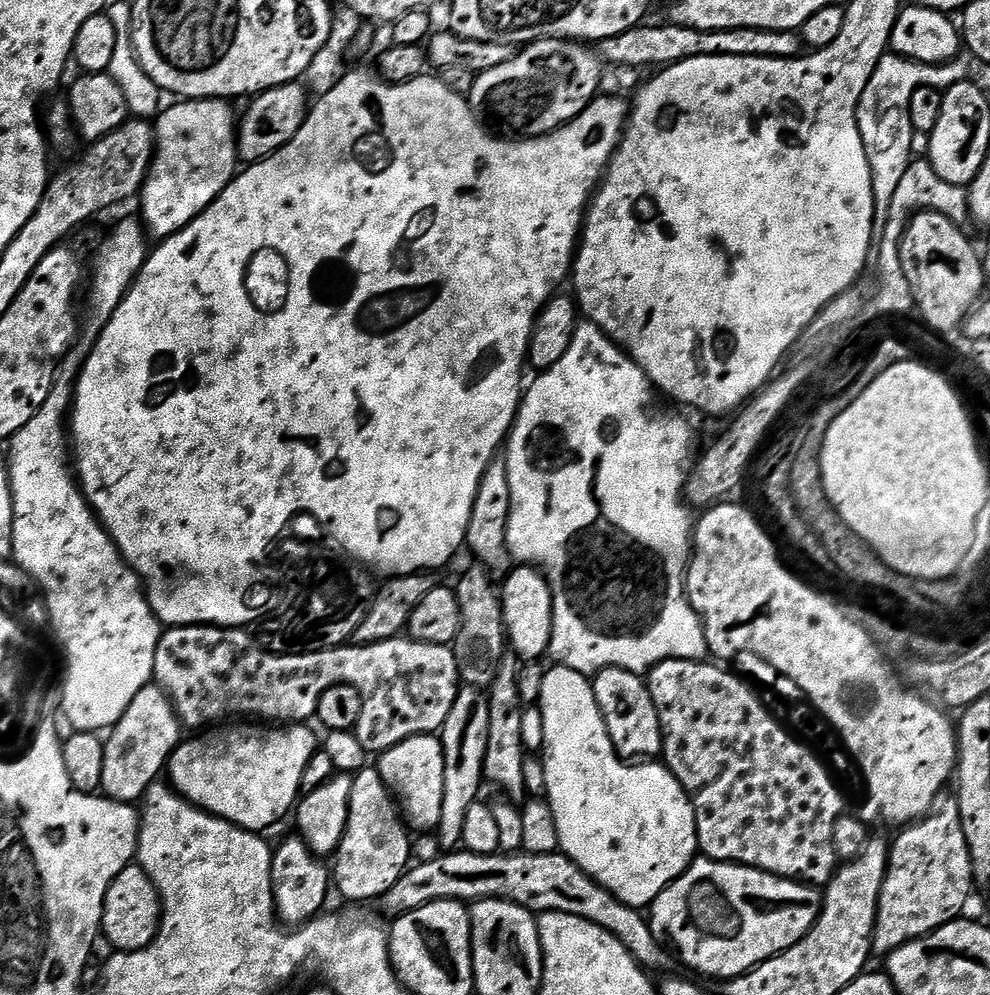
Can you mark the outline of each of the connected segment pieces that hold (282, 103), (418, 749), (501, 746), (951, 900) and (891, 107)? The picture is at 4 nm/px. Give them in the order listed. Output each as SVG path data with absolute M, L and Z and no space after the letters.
M303 83L283 84L274 86L270 90L261 92L251 101L252 104L238 120L238 156L245 165L256 164L273 156L306 122L310 111L308 92L303 88Z
M439 735L415 736L379 753L378 771L413 833L436 830L442 813L444 754Z
M505 655L490 691L487 693L488 709L490 710L490 730L486 742L484 760L484 780L505 792L507 799L520 802L525 799L526 791L523 782L523 760L526 749L522 742L522 718L524 708L518 694L518 677L520 668L515 655Z
M955 799L946 800L929 812L924 819L907 825L901 831L904 833L896 841L894 839L891 841L888 873L882 882L876 929L872 935L872 946L877 953L890 953L906 942L918 940L921 936L929 936L934 930L946 926L951 920L961 919L963 912L960 911L967 906L968 899L971 898L972 892L974 893L970 850L966 846L966 834L962 834L962 818L958 814Z
M885 54L878 62L874 74L870 74L870 82L866 82L866 90L862 90L862 98L858 102L858 130L862 134L862 146L866 146L866 158L872 171L874 186L874 202L876 213L874 225L883 226L886 218L890 218L890 202L902 183L902 177L912 165L912 123L910 122L910 98L914 98L914 90L919 88L938 88L947 90L950 86L961 84L969 79L969 61L964 58L947 60L945 64L920 64L917 60L908 60L905 56Z

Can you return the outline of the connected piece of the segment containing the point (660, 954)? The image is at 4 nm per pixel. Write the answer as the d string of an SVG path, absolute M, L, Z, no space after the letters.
M453 850L439 855L425 864L413 863L408 871L402 874L402 878L398 878L398 882L394 882L394 886L390 886L390 890L386 890L386 894L380 897L378 907L388 918L402 916L410 910L418 910L418 906L426 906L439 900L509 900L511 904L527 908L533 914L574 914L578 918L594 922L594 926L602 926L602 930L620 939L622 946L630 950L630 954L645 970L672 974L675 973L672 971L678 968L677 957L665 945L657 942L651 923L641 909L632 908L614 894L610 894L610 890L587 876L569 856L559 850L550 854L524 852L495 856Z

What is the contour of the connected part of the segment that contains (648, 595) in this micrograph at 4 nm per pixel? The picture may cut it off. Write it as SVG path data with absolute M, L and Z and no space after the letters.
M591 322L577 323L576 333L572 339L570 350L566 350L565 356L558 362L554 362L552 368L545 372L539 373L535 377L537 380L532 385L527 385L520 401L520 410L516 413L516 422L512 425L511 433L506 441L506 459L508 462L508 477L510 478L510 518L508 519L508 550L513 561L519 562L524 566L531 566L544 575L544 581L550 586L552 595L552 643L550 645L550 654L556 660L555 663L561 668L578 670L583 676L592 678L596 673L606 670L607 668L621 668L641 674L647 673L655 664L660 664L663 660L699 660L703 661L709 655L708 643L704 637L704 623L700 620L700 615L692 609L692 603L688 601L686 591L686 577L688 575L688 565L694 547L694 512L684 499L684 485L688 482L688 474L692 471L694 464L694 455L696 444L692 441L692 428L688 424L672 424L668 416L655 416L652 413L652 392L653 385L643 370L633 362L632 357L627 352L621 350L614 343L612 337L605 334L597 324Z

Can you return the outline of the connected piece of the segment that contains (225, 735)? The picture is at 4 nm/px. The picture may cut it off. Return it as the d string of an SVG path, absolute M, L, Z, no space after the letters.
M256 722L237 724L240 724L237 728L220 726L215 730L193 735L196 736L193 740L185 739L177 744L166 765L166 776L169 776L167 779L171 787L197 808L238 825L245 833L260 834L263 833L263 828L278 823L287 812L289 815L293 811L301 795L302 770L306 770L306 762L310 762L310 758L318 751L318 736L316 740L308 726L300 722L292 722L287 726L261 726Z

